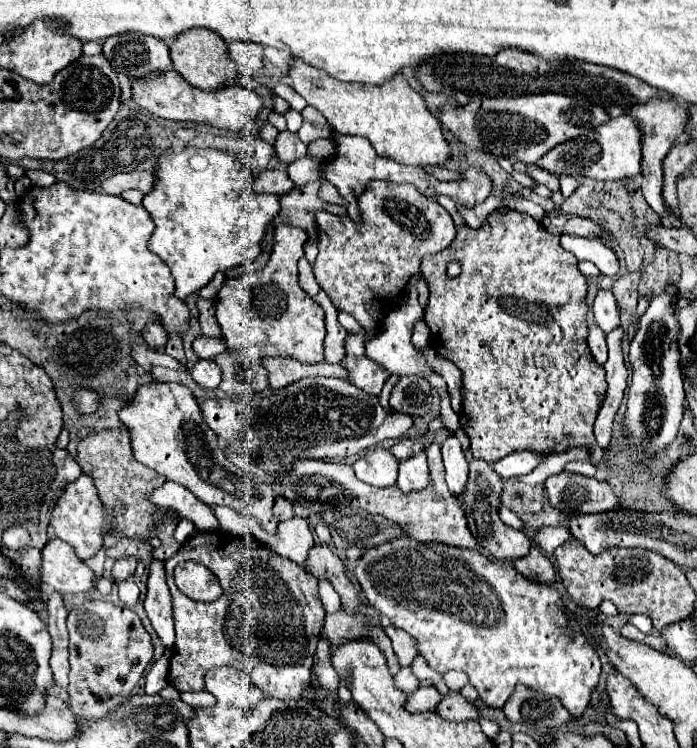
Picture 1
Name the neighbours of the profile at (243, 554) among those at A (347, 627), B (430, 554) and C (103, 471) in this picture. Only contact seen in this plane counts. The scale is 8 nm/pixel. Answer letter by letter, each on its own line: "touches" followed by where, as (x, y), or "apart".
A: touches (323, 624)
B: apart
C: touches (172, 554)

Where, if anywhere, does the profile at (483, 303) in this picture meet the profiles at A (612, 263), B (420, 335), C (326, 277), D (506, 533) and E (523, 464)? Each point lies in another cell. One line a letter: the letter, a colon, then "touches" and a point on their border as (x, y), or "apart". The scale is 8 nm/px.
A: touches (567, 250)
B: touches (429, 331)
C: touches (437, 251)
D: touches (482, 460)
E: touches (520, 450)

